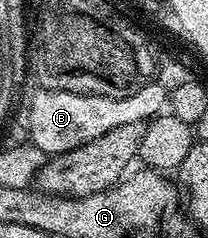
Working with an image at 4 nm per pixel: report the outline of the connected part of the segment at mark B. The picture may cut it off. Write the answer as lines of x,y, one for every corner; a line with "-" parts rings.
149,82
143,84
138,91
122,98
47,90
37,93
28,108
27,139
34,146
38,146
38,150
42,150
45,157
51,158
74,150
94,138
102,138
106,130
126,126
126,122
147,122
153,116
161,115
166,108
169,91
155,82

